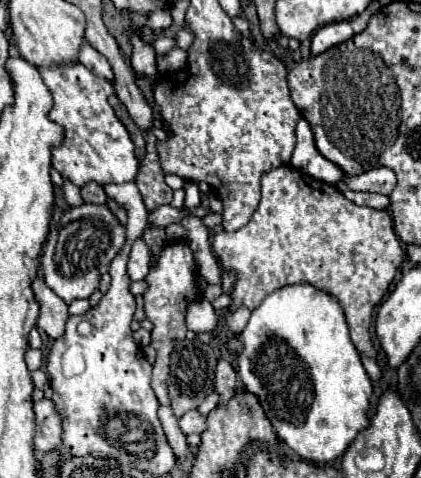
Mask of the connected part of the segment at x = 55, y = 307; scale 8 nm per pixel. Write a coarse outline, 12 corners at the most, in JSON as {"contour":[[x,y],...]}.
{"contour":[[41,278],[33,292],[41,306],[37,326],[61,338],[69,318],[67,304]]}

